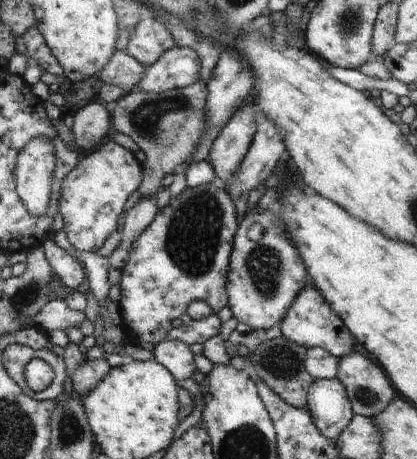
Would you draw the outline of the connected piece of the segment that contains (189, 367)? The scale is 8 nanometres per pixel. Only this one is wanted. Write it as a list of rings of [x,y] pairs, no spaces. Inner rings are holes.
[[[162,341],[154,346],[153,353],[155,360],[166,366],[178,381],[191,378],[196,371],[189,345],[183,341]]]

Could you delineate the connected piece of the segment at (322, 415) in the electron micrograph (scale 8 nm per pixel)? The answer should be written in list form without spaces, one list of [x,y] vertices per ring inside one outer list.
[[[336,378],[312,381],[307,389],[305,409],[312,425],[327,440],[335,440],[353,415],[345,389]]]

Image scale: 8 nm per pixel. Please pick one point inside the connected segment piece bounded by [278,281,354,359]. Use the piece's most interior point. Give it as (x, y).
(309, 322)

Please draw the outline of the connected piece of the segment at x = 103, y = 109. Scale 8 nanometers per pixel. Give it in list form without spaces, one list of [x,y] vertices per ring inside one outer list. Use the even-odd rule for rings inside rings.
[[[93,100],[73,116],[71,130],[80,149],[95,150],[111,132],[111,126],[113,126],[111,106]]]

